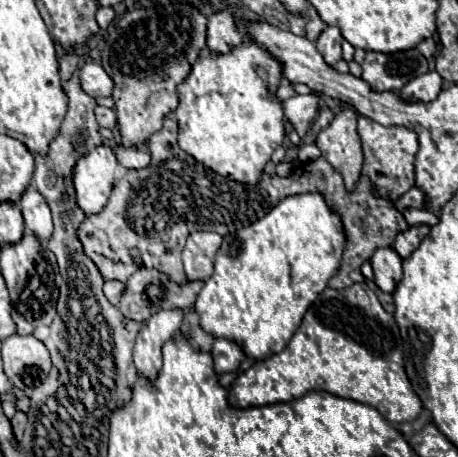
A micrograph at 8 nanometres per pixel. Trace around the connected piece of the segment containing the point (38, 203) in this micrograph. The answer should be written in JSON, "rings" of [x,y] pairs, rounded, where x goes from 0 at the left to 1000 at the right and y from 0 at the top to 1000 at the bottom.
{"rings":[[[57,416],[44,438],[44,460],[57,495],[79,512],[79,521],[87,521],[87,530],[105,530],[114,516],[114,473],[92,425],[79,416]]]}

